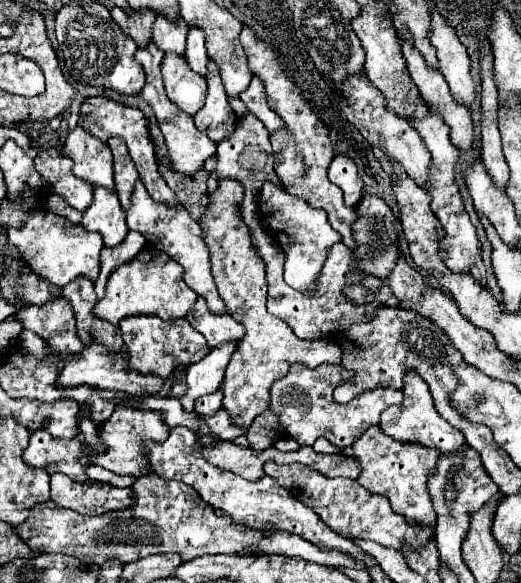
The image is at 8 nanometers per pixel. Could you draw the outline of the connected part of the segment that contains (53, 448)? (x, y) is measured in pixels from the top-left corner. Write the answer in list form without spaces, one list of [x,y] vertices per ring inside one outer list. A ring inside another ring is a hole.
[[[31,431],[29,447],[23,451],[23,461],[33,467],[43,467],[51,473],[65,473],[75,481],[93,483],[85,475],[85,465],[79,463],[81,441],[75,439],[55,439],[49,431]]]

